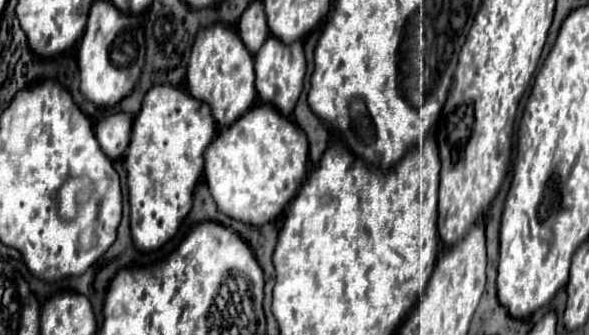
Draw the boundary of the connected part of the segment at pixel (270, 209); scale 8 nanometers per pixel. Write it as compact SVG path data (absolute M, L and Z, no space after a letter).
M255 105L243 117L239 117L231 127L221 129L215 141L207 147L205 153L205 183L217 203L217 209L231 219L263 227L279 219L283 209L295 197L303 179L307 177L307 163L309 163L309 145L303 131L295 127L287 117L283 117L271 105Z

